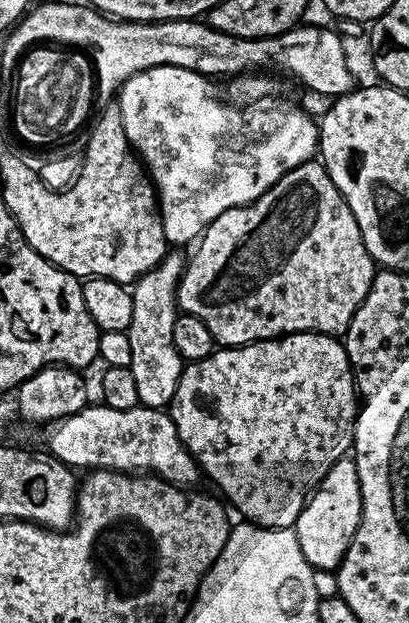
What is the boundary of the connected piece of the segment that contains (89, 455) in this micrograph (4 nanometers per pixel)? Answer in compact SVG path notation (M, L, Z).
M102 402L96 404L96 408L88 406L77 414L66 416L50 429L51 437L46 445L50 455L75 470L110 468L113 472L158 476L178 488L190 489L198 485L195 483L201 480L200 466L181 442L177 426L166 411L142 406L133 410L113 410Z

